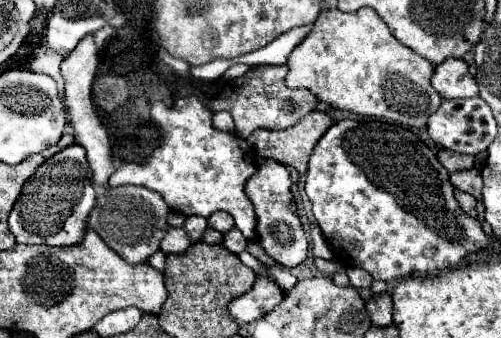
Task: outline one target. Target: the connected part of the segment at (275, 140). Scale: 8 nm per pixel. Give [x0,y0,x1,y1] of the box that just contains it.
[248,111,334,175]

